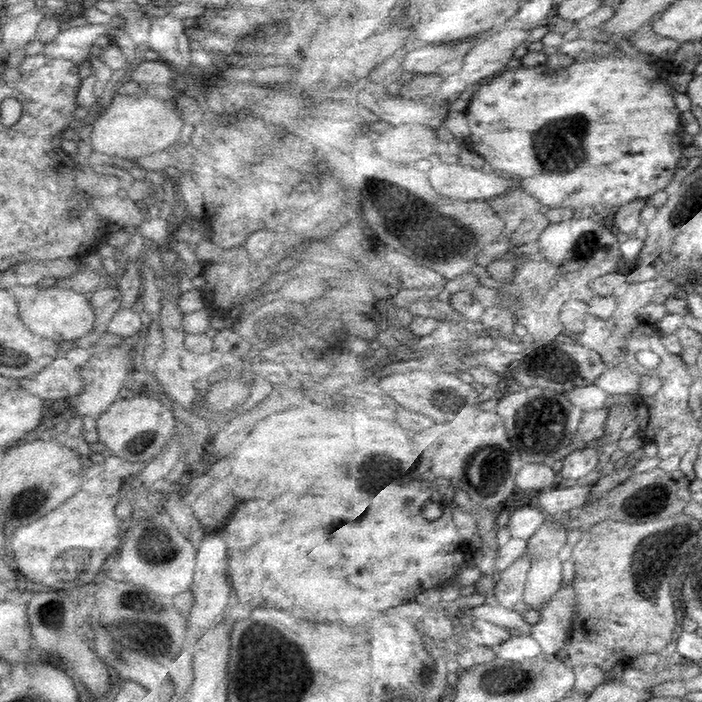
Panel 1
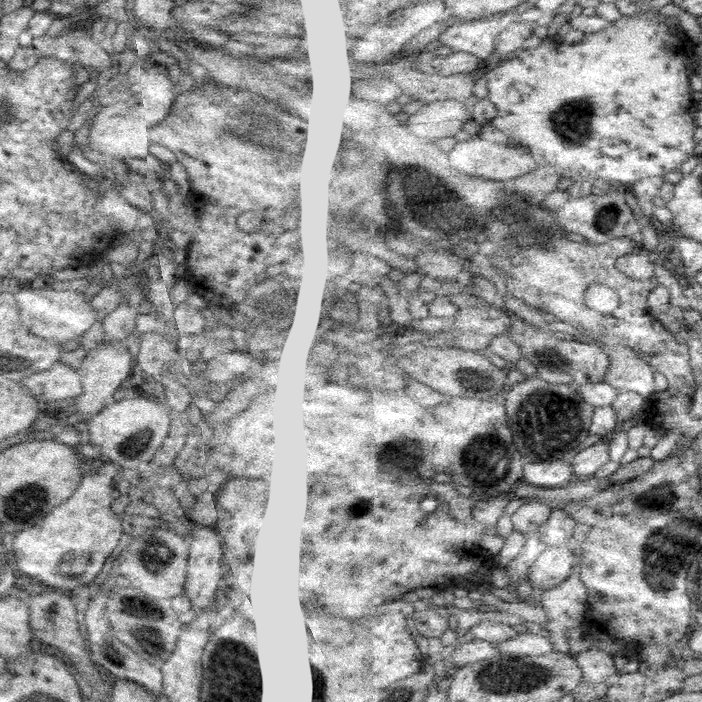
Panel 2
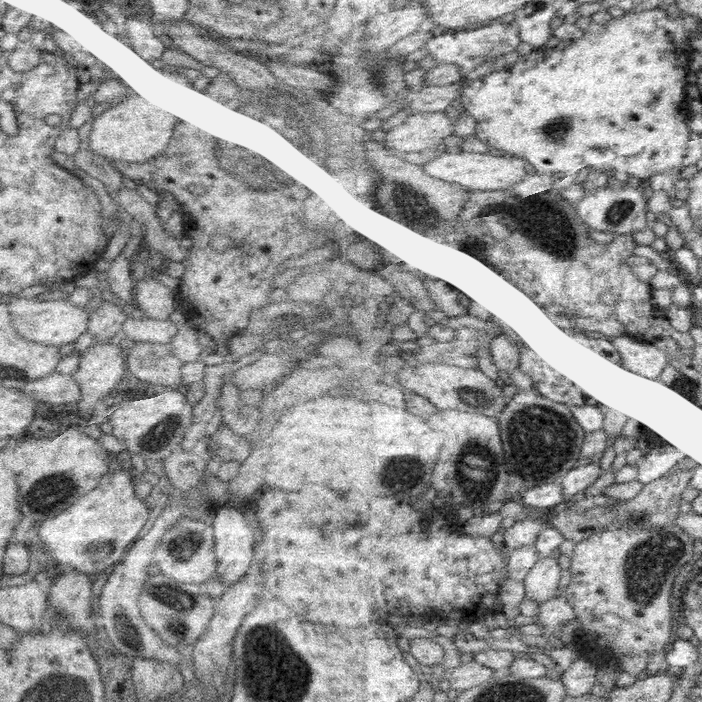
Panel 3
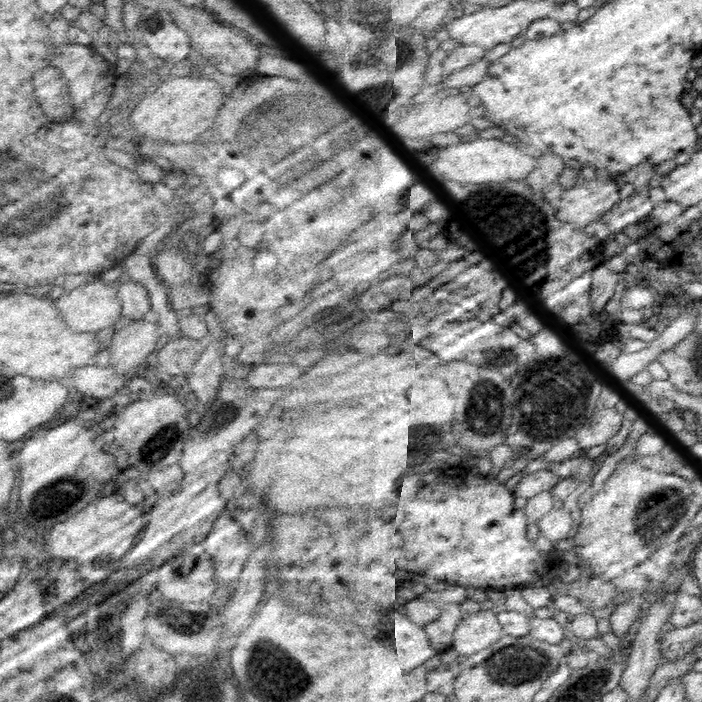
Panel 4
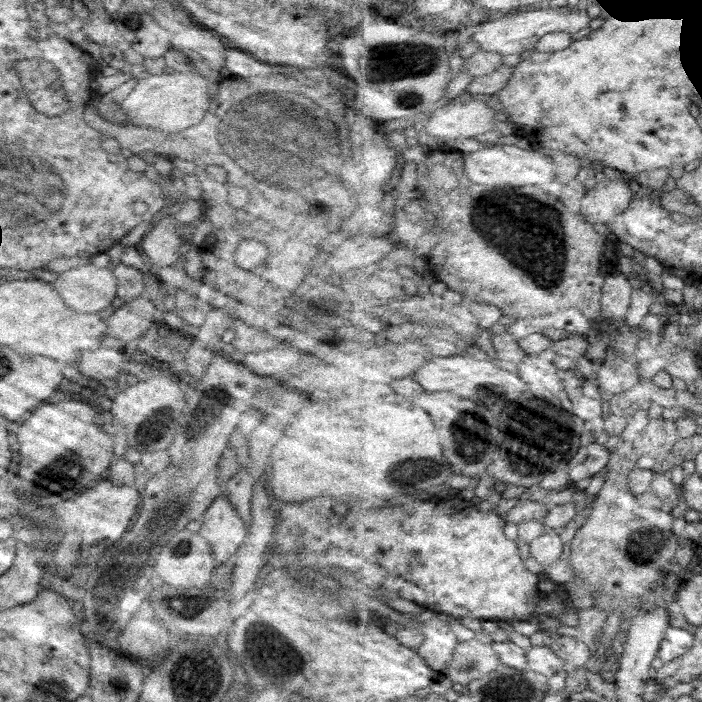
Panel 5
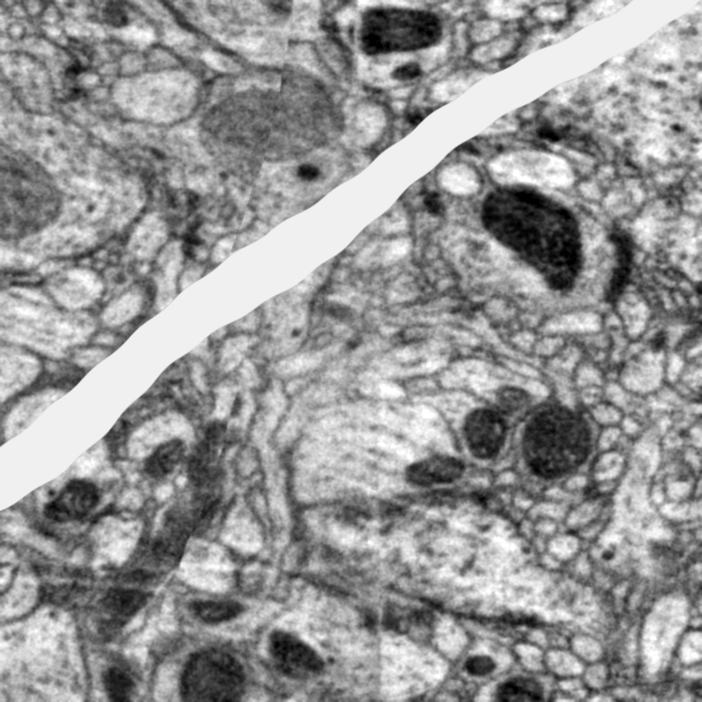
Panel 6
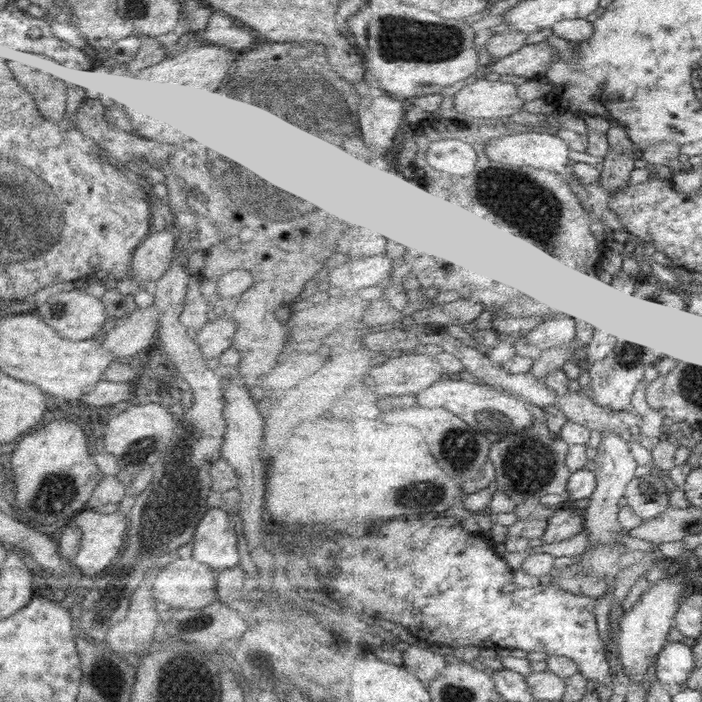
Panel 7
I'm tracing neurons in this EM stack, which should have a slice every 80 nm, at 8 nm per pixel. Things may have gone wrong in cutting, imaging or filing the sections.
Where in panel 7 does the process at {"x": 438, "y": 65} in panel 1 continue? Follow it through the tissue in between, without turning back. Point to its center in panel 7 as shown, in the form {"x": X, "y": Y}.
{"x": 531, "y": 16}

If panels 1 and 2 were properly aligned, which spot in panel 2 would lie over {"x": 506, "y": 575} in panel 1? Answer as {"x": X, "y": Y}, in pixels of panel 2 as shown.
{"x": 507, "y": 571}

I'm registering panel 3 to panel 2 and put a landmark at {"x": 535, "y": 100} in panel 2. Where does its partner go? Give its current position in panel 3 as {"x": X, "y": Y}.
{"x": 515, "y": 114}

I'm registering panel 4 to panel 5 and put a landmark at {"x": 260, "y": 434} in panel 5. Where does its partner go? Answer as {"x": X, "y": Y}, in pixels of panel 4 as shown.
{"x": 267, "y": 447}

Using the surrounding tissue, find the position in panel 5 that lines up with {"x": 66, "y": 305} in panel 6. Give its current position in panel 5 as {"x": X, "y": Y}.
{"x": 79, "y": 304}

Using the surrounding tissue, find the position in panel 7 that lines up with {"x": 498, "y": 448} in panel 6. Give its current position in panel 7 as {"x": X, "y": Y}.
{"x": 474, "y": 469}

